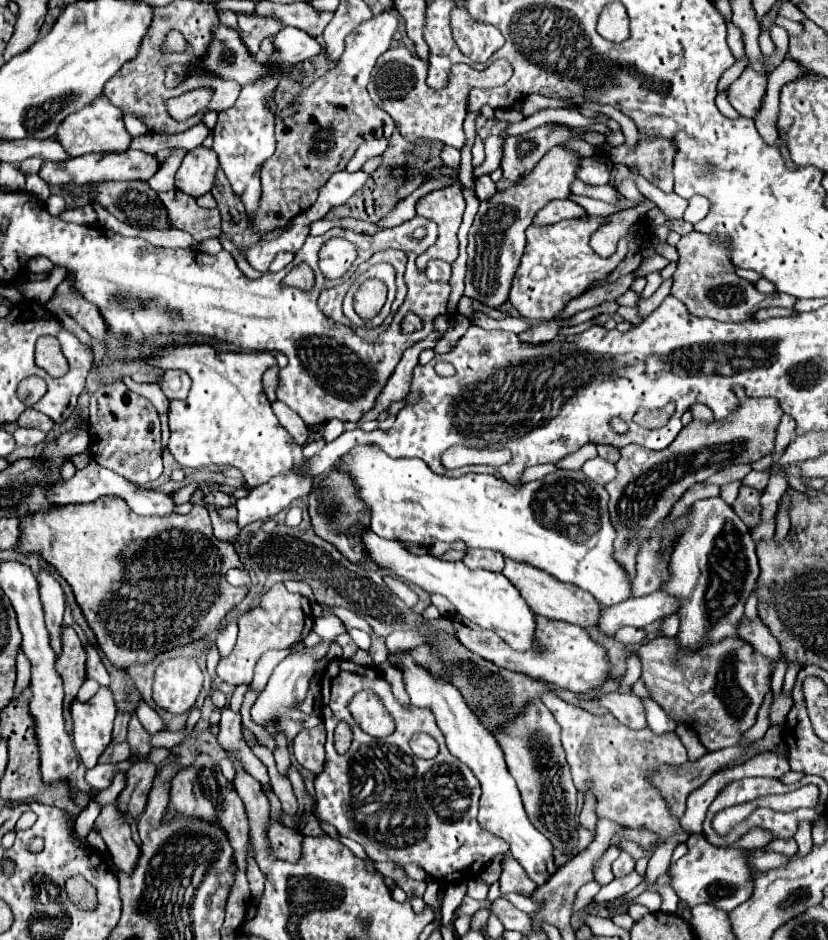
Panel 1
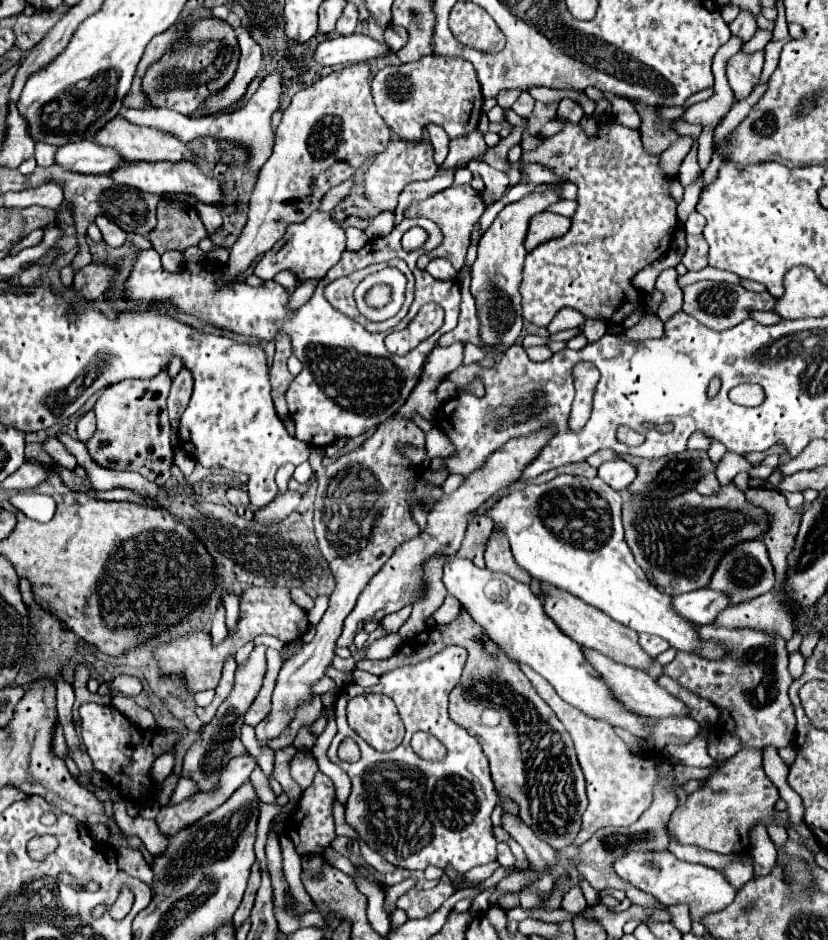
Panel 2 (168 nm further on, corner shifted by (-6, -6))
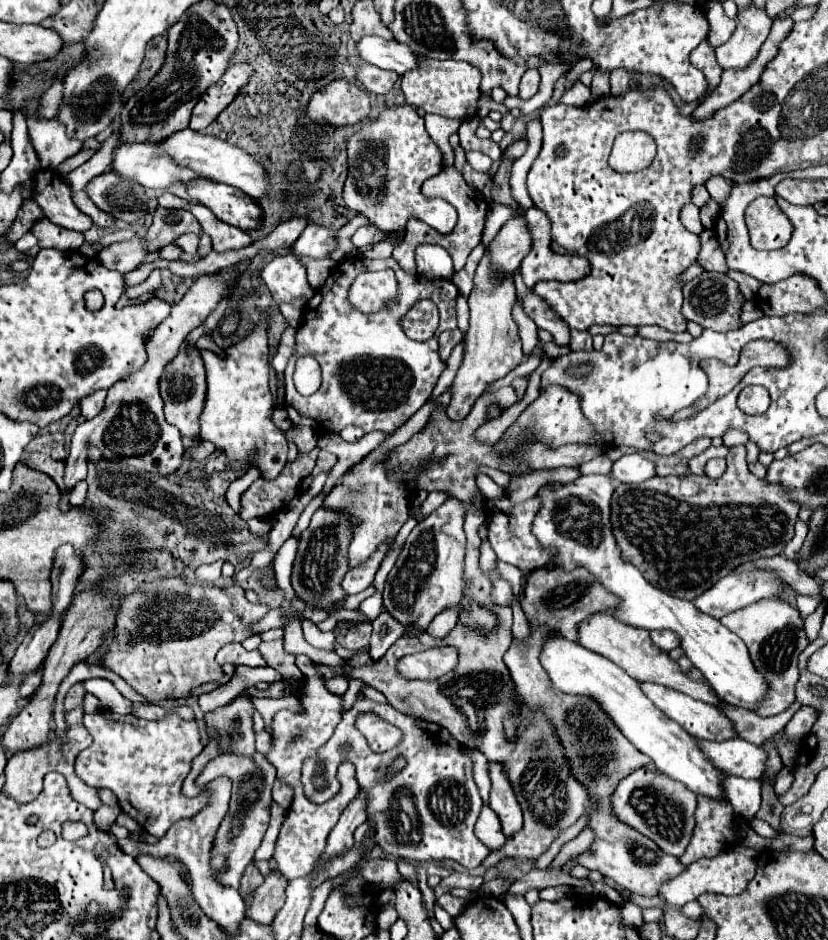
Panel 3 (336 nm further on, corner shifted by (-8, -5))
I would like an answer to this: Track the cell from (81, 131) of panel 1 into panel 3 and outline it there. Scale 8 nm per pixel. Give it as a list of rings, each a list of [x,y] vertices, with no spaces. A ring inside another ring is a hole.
[[[185,128],[185,130],[179,130],[177,134],[165,138],[165,142],[149,142],[149,144],[165,150],[165,154],[169,154],[173,158],[173,162],[177,162],[179,166],[193,168],[193,170],[197,170],[197,174],[211,178],[215,182],[235,186],[235,188],[243,190],[245,194],[249,194],[251,198],[261,198],[269,190],[267,172],[263,170],[263,166],[257,164],[255,158],[249,156],[247,152],[243,152],[241,148],[219,140],[217,136],[205,136],[201,132]]]

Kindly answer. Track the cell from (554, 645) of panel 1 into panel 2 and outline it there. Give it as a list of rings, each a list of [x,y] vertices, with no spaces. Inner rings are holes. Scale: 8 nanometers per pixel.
[[[583,649],[583,651],[587,655],[587,659],[591,659],[591,665],[595,665],[597,671],[603,675],[603,679],[607,679],[615,699],[619,699],[625,707],[631,707],[631,711],[639,711],[639,715],[649,715],[649,717],[655,717],[655,719],[687,717],[689,715],[687,705],[679,697],[675,697],[669,691],[665,691],[663,687],[659,687],[657,681],[649,673],[635,671],[631,667],[623,667],[621,663],[615,663],[613,659],[607,659],[607,657],[599,655],[597,651],[591,651],[591,649]]]

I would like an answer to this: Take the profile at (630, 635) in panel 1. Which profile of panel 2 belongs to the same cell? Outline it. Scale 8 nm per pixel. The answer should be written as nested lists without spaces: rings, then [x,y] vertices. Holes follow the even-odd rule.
[[[647,633],[639,635],[639,643],[641,643],[641,647],[647,651],[647,655],[651,655],[651,657],[657,657],[659,653],[663,653],[663,651],[667,651],[667,649],[671,647],[663,637],[647,635]]]

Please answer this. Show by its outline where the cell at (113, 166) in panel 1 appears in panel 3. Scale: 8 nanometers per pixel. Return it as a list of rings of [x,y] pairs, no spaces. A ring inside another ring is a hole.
[[[195,178],[185,184],[191,200],[207,206],[221,222],[237,226],[241,230],[253,230],[261,224],[261,208],[245,192],[219,184],[209,178]]]

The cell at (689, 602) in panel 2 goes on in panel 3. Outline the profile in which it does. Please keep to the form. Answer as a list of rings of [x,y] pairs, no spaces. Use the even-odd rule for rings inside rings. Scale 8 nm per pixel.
[[[753,570],[743,574],[727,574],[715,586],[693,598],[693,606],[703,614],[713,618],[723,618],[733,610],[741,610],[741,606],[749,606],[757,600],[771,598],[781,592],[783,582],[775,578],[773,572]]]

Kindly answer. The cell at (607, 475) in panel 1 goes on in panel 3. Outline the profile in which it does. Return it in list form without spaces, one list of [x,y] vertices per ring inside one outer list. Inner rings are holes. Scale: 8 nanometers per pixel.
[[[627,454],[613,462],[611,476],[621,484],[639,484],[645,478],[655,476],[655,466],[641,454]]]

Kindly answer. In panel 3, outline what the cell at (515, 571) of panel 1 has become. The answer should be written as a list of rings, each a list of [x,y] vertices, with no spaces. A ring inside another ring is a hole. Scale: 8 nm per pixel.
[[[591,614],[589,618],[585,618],[581,622],[581,626],[577,626],[577,642],[585,648],[589,648],[591,652],[597,652],[605,658],[609,658],[611,662],[615,662],[617,666],[621,666],[631,678],[639,680],[639,682],[655,682],[655,684],[663,684],[667,688],[673,688],[673,690],[681,690],[689,696],[693,696],[695,700],[701,700],[701,702],[707,702],[707,704],[719,704],[719,698],[717,694],[713,694],[711,686],[707,682],[695,682],[691,680],[685,672],[679,670],[677,662],[669,658],[667,652],[659,650],[651,638],[649,638],[649,632],[647,630],[639,630],[639,628],[633,628],[633,626],[625,626],[623,622],[615,620],[611,614]]]

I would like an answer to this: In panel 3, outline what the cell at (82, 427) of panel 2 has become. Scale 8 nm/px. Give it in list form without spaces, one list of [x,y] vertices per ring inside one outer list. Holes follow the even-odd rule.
[[[99,390],[99,392],[93,392],[91,396],[81,400],[81,414],[85,416],[85,420],[91,420],[91,418],[95,418],[101,412],[105,394],[107,394],[105,390]]]

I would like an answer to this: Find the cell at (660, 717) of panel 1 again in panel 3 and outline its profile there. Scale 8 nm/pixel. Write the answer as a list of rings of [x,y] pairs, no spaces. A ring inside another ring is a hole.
[[[725,774],[725,794],[729,794],[729,802],[735,808],[735,814],[753,818],[761,804],[761,782]]]

